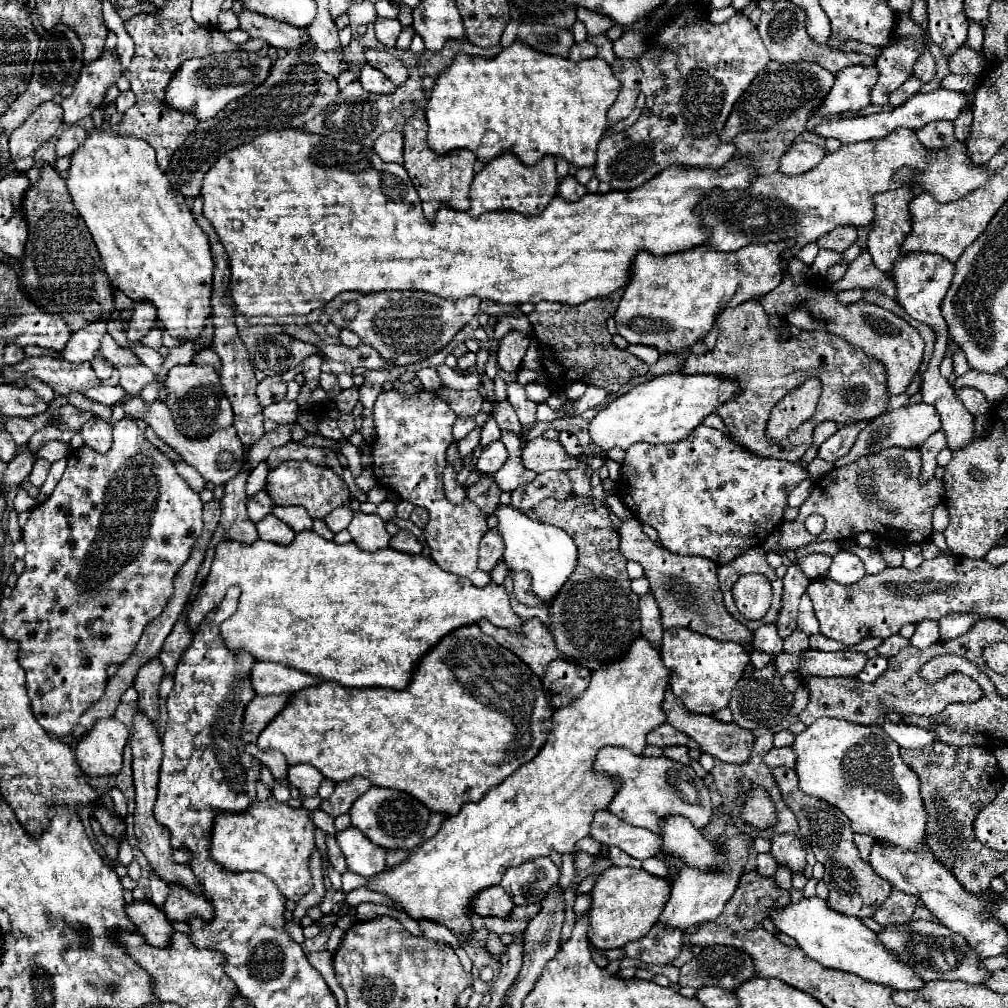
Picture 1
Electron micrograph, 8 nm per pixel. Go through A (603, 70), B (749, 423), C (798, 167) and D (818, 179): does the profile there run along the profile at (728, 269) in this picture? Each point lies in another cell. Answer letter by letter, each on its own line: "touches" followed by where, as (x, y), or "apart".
A: apart
B: touches (734, 306)
C: apart
D: touches (752, 244)

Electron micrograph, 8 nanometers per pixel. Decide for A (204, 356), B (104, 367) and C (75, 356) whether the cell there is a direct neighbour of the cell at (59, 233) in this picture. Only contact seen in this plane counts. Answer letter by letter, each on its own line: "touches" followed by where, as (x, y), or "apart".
A: apart
B: apart
C: touches (91, 322)

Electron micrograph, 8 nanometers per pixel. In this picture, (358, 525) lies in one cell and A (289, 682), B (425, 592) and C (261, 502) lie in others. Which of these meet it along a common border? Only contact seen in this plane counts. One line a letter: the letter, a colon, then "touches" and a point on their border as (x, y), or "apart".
A: apart
B: touches (368, 550)
C: apart

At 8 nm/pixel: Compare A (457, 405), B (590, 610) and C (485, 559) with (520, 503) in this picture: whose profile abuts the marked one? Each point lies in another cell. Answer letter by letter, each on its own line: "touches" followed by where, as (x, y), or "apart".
A: apart
B: touches (553, 499)
C: apart

